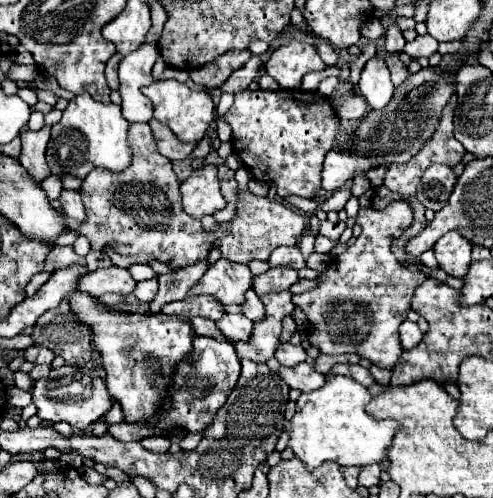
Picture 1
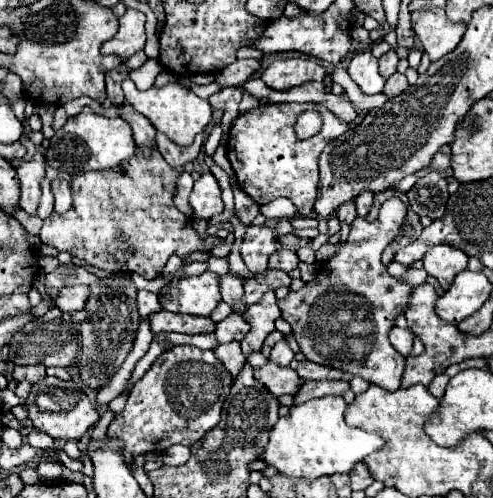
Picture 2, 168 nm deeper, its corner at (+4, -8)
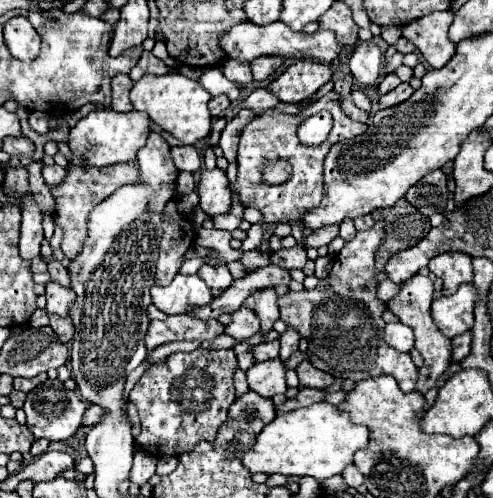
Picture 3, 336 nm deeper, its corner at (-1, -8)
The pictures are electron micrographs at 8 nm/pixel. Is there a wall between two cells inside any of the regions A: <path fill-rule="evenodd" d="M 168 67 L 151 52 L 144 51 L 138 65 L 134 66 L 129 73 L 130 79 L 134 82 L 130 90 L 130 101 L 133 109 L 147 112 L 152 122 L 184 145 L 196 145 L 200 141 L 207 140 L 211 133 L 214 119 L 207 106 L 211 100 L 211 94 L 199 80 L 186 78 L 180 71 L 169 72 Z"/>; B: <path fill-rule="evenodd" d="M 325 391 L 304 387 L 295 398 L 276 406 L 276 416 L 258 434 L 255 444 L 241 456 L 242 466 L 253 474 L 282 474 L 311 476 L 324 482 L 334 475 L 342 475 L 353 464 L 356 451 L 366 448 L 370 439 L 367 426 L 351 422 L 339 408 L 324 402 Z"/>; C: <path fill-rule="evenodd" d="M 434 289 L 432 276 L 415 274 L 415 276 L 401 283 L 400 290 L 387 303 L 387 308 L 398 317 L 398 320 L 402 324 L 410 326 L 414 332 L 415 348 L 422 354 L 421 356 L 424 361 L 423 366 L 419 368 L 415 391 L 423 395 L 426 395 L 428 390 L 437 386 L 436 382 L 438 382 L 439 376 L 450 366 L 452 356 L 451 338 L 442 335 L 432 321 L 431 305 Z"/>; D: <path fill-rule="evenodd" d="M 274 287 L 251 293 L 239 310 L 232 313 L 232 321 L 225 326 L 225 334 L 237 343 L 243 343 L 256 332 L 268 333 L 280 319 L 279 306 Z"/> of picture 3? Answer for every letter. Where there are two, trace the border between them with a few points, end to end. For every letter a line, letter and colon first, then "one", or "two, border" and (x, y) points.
A: two, border (168, 72), (162, 74), (145, 73), (134, 83)
B: two, border (323, 401), (318, 400), (294, 408), (291, 411), (277, 413)
C: one
D: two, border (242, 305), (251, 309), (259, 318), (261, 329)

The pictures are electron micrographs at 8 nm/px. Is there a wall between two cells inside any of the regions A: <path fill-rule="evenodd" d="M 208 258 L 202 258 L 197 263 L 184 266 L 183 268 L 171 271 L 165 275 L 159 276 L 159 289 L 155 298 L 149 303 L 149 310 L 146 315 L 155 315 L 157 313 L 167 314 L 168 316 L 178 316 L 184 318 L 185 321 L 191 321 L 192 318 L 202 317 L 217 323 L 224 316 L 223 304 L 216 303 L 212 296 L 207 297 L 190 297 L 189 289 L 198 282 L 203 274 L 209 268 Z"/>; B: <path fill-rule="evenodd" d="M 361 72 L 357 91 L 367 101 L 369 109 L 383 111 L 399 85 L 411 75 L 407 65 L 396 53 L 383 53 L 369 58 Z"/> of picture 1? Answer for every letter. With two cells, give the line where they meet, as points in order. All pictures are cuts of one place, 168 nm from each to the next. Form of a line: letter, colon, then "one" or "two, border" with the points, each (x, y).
A: two, border (188, 295), (182, 299), (167, 302), (159, 310), (160, 312)
B: two, border (382, 55), (389, 76), (396, 88)

